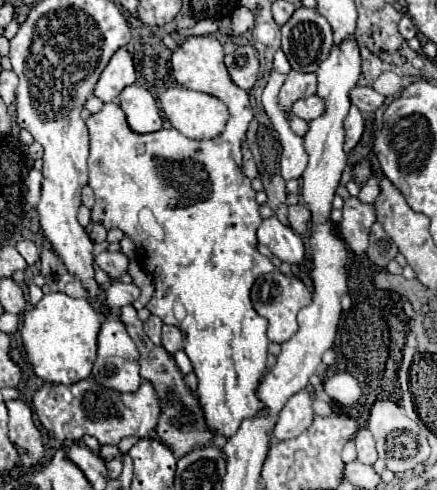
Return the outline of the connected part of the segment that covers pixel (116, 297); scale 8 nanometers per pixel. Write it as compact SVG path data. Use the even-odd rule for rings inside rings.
M112 283L106 291L106 305L120 309L124 305L132 305L138 297L140 297L140 289L134 283L130 283L130 285Z

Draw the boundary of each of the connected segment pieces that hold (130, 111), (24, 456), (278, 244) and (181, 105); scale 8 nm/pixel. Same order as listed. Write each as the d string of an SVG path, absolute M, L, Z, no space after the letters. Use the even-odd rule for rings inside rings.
M136 85L126 87L120 93L120 107L124 109L126 121L134 133L144 135L162 129L162 117L150 91Z
M6 401L8 407L8 437L10 441L18 447L18 467L32 467L36 465L42 455L44 455L44 447L42 447L42 433L38 431L32 411L30 407L20 401Z
M276 217L262 221L262 225L258 227L258 241L284 263L300 263L304 259L302 237L290 227L282 225Z
M186 87L166 89L160 107L170 125L188 139L214 139L228 121L228 109L220 99Z

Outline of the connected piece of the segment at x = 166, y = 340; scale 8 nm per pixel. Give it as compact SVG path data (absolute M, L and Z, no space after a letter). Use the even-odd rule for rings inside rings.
M164 325L162 327L162 347L168 351L168 353L176 353L178 349L182 349L182 333L178 327L170 327L170 325Z

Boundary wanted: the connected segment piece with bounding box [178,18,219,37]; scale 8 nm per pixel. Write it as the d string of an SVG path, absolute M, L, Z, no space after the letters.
M208 18L199 20L196 25L189 29L182 29L178 31L178 35L185 37L199 36L199 35L210 35L210 33L216 33L219 30L219 23L217 20Z

